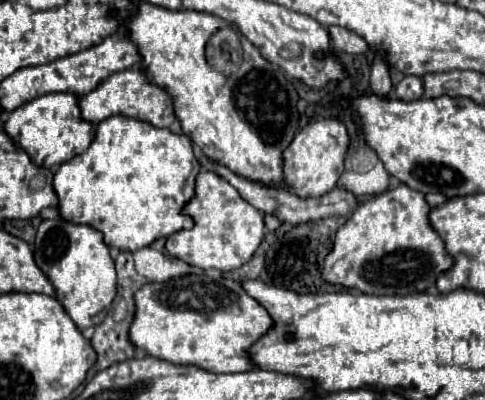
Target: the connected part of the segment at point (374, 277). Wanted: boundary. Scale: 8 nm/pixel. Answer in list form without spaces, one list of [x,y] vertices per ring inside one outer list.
[[[406,184],[372,196],[336,232],[334,250],[326,256],[322,278],[366,294],[428,292],[436,286],[436,278],[454,266],[452,254],[428,220],[430,208],[424,194]]]

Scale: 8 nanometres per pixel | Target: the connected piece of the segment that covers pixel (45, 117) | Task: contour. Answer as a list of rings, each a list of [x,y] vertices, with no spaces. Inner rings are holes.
[[[54,92],[38,96],[24,106],[10,112],[6,118],[4,130],[8,136],[26,152],[30,152],[30,158],[46,168],[60,166],[66,160],[72,160],[74,156],[82,154],[96,136],[96,126],[82,118],[80,112],[80,96],[70,92]]]

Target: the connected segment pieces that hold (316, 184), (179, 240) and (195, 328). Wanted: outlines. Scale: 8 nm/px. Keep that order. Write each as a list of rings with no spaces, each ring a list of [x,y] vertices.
[[[320,118],[308,122],[292,140],[292,144],[284,150],[284,172],[286,172],[286,186],[302,196],[322,196],[336,188],[338,178],[344,172],[344,158],[350,146],[350,134],[346,124],[340,118]]]
[[[202,170],[196,180],[196,196],[190,200],[190,204],[184,208],[186,214],[194,218],[192,230],[180,230],[166,238],[166,250],[170,256],[176,256],[192,266],[210,270],[236,270],[242,264],[246,264],[256,248],[262,244],[266,226],[264,226],[264,214],[248,204],[238,190],[224,180],[216,172]]]
[[[212,272],[202,276],[190,274],[164,284],[144,284],[134,298],[136,316],[130,326],[132,344],[146,350],[154,358],[170,360],[172,364],[194,364],[208,372],[246,372],[256,368],[248,348],[252,348],[264,334],[274,328],[274,320],[268,310],[260,302],[250,298],[238,282],[226,280],[220,274]]]

